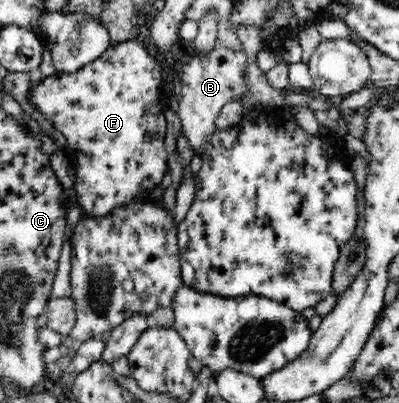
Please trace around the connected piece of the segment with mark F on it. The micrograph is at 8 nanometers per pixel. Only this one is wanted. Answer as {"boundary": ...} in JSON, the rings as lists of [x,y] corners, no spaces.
{"boundary":[[[127,41],[115,46],[111,46],[95,61],[91,61],[89,65],[83,65],[79,71],[75,73],[49,73],[40,82],[32,85],[29,92],[29,104],[33,107],[33,110],[42,113],[51,125],[55,127],[61,135],[65,136],[65,140],[68,143],[68,151],[72,149],[70,153],[73,157],[74,164],[77,170],[78,178],[76,179],[75,188],[79,198],[77,202],[82,206],[83,213],[81,217],[87,216],[102,216],[112,212],[115,206],[122,206],[123,204],[129,202],[141,203],[139,200],[139,193],[143,190],[153,191],[157,188],[163,181],[165,174],[170,171],[169,163],[167,159],[167,151],[165,150],[165,130],[167,127],[167,122],[165,122],[165,107],[161,103],[162,87],[161,83],[164,80],[162,75],[163,69],[161,68],[160,61],[158,57],[153,55],[147,55],[147,51],[135,43],[135,41]]]}

